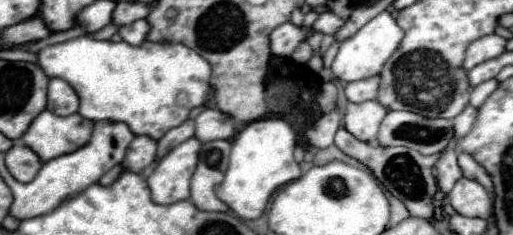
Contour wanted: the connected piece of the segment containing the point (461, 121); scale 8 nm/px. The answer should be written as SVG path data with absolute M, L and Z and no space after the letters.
M471 104L465 106L465 110L455 116L455 136L465 136L471 130L471 124L475 122L475 108Z

